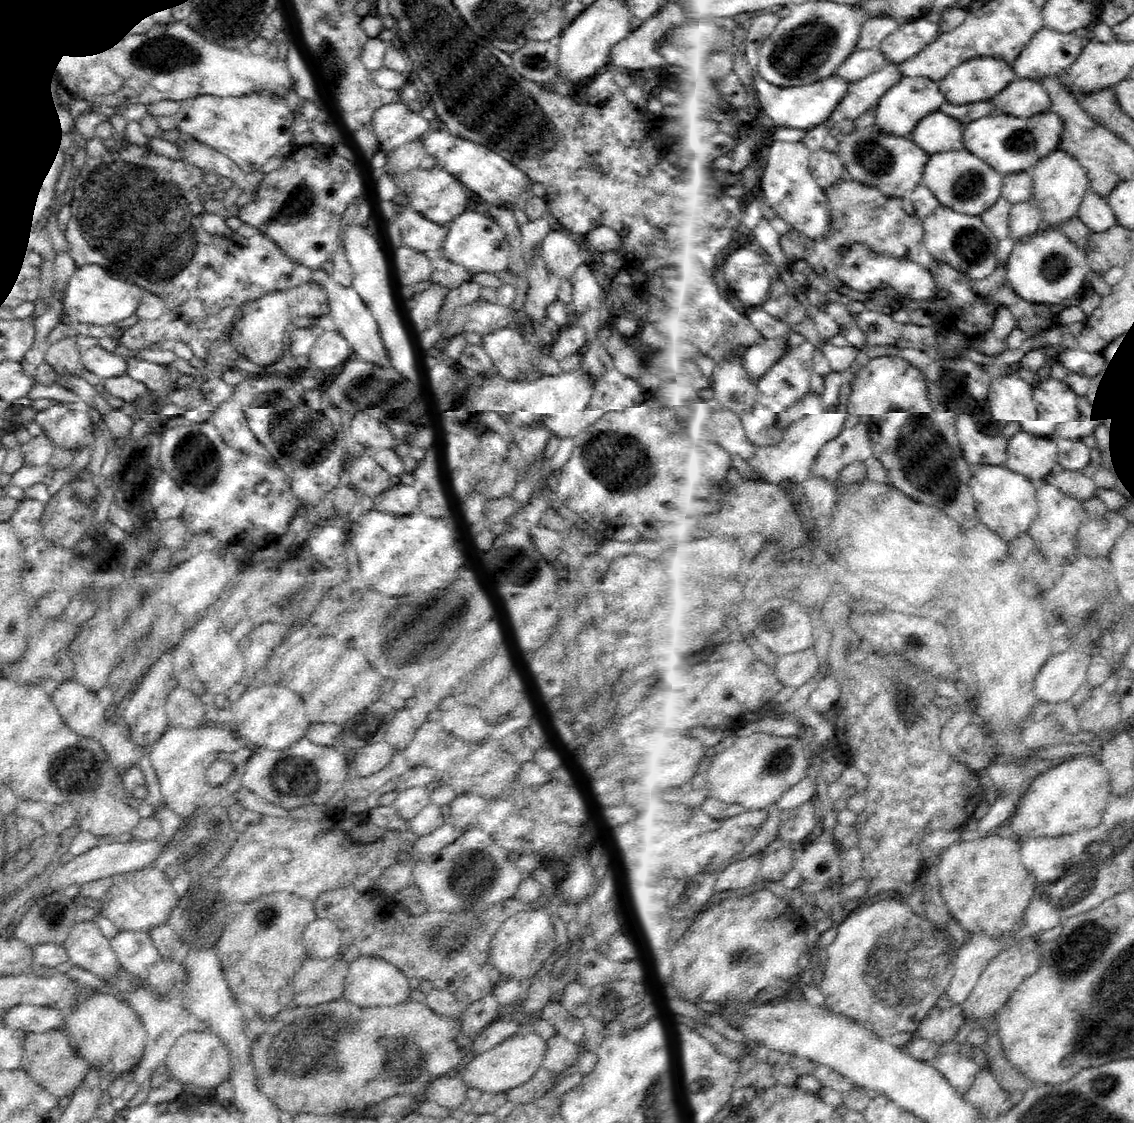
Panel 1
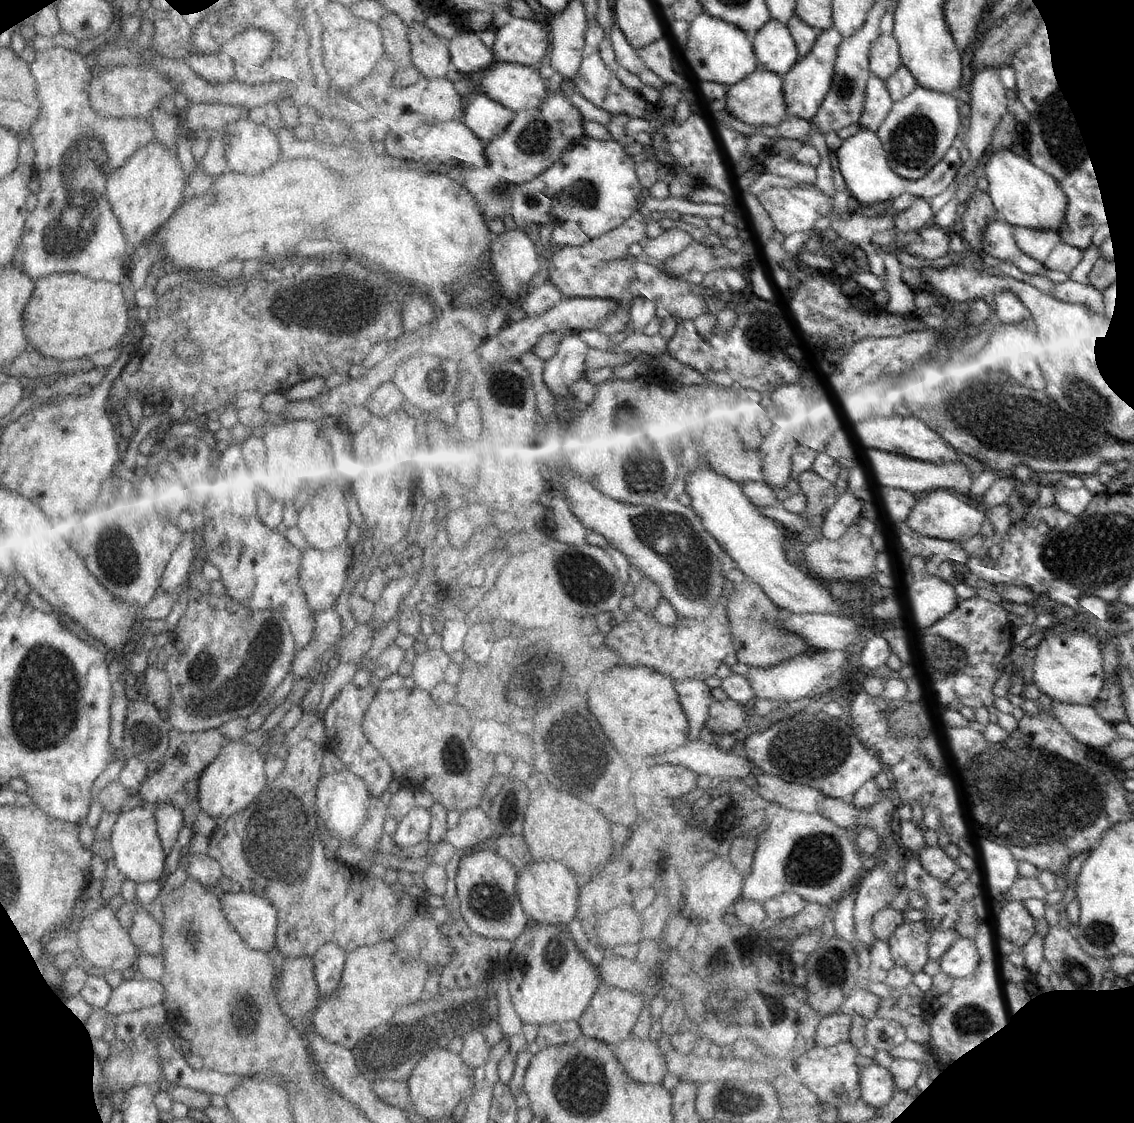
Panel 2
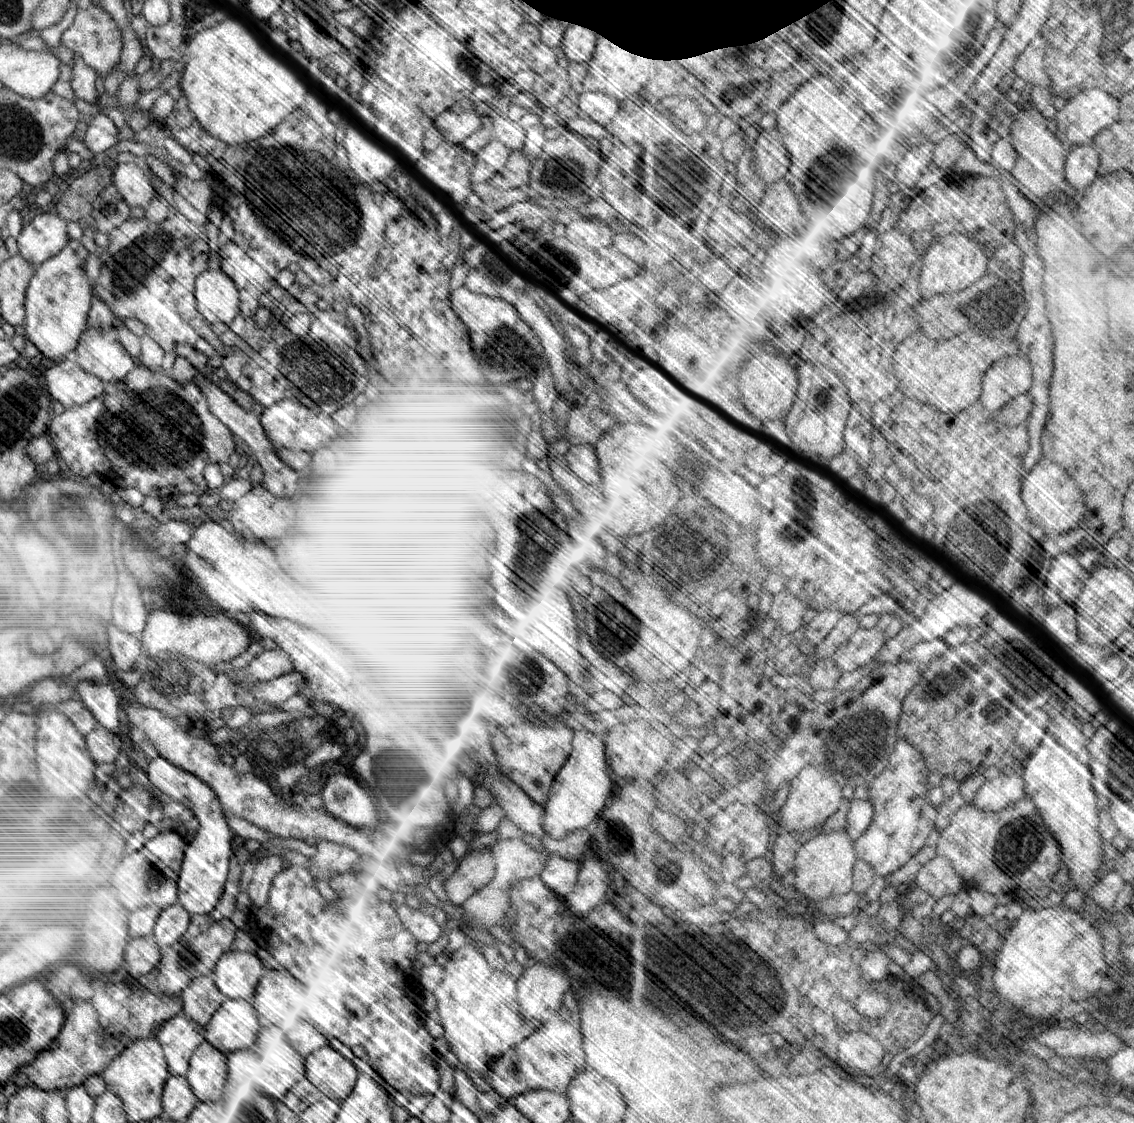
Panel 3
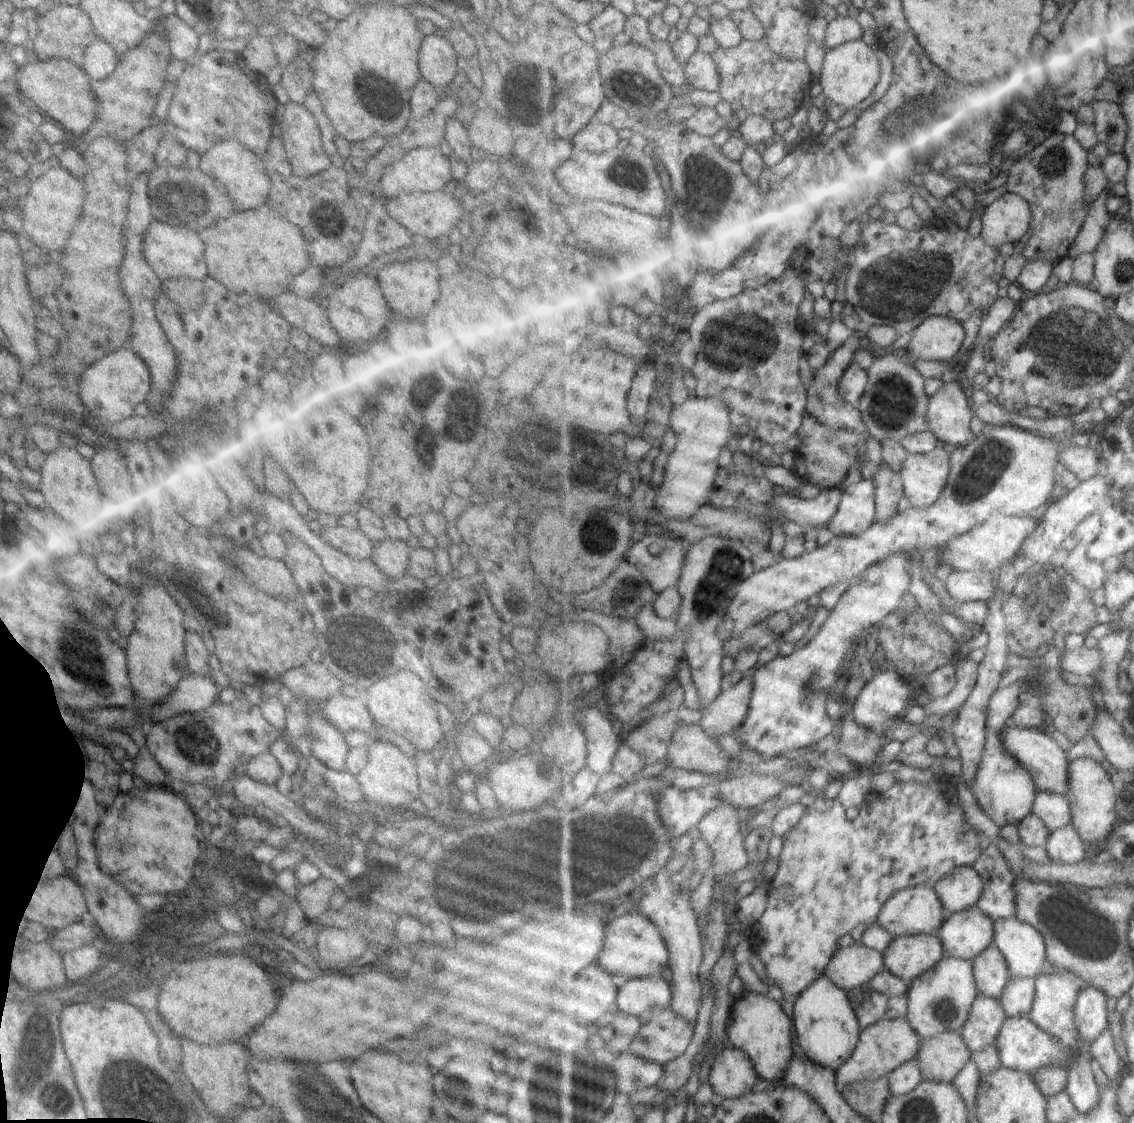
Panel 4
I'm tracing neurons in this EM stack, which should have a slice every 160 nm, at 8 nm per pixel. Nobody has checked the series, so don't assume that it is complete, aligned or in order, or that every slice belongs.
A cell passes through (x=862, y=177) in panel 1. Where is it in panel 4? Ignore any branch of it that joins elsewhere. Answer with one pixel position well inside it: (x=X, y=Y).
(x=917, y=910)

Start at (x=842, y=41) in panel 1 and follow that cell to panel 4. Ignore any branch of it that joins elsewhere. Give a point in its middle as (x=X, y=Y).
(x=1048, y=762)

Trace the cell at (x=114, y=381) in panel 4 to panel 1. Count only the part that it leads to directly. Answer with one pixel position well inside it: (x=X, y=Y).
(x=371, y=982)

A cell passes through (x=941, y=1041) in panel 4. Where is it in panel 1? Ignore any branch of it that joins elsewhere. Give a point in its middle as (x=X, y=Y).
(x=1107, y=158)

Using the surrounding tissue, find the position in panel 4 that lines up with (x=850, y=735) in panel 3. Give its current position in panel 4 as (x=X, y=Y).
(x=362, y=634)

